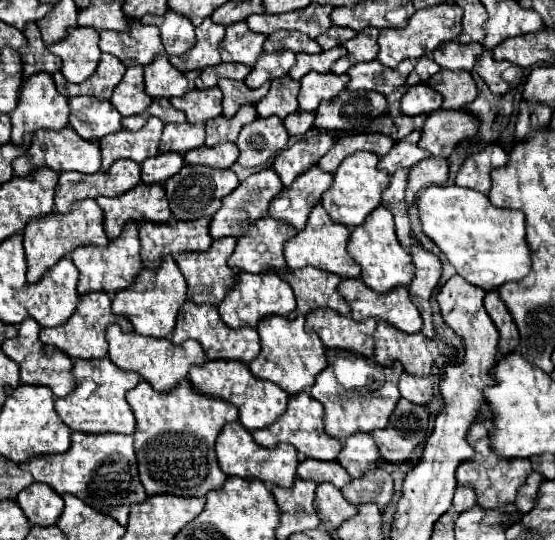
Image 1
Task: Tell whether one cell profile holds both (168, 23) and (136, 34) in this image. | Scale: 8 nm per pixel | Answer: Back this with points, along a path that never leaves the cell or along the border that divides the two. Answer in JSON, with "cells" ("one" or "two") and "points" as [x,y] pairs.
{"cells":"two","points":[[140,19],[140,22],[143,25],[154,25],[155,27],[159,28],[165,53]]}

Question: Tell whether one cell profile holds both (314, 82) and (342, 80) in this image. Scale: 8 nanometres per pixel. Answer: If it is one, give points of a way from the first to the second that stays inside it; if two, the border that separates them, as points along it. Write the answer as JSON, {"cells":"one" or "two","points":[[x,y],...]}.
{"cells":"one","points":[[328,80]]}

